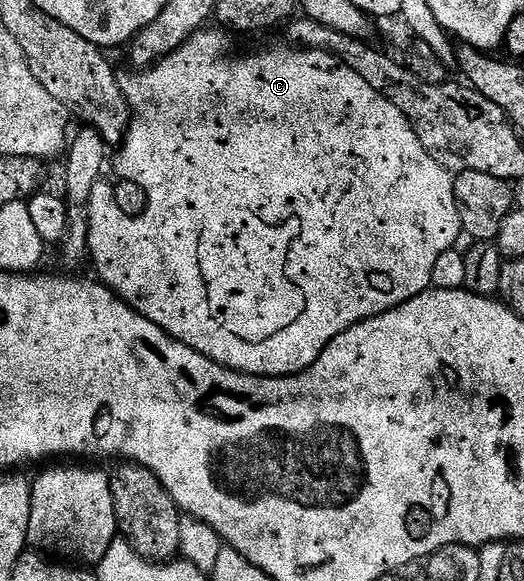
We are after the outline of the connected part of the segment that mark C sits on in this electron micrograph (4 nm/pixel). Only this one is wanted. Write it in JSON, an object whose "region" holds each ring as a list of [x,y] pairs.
{"region":[[[205,28],[190,36],[178,49],[160,59],[154,66],[141,69],[139,72],[132,72],[136,74],[123,75],[120,78],[120,87],[128,101],[128,111],[132,114],[132,119],[129,120],[128,131],[123,142],[120,143],[114,154],[117,174],[115,177],[130,184],[138,184],[138,188],[142,188],[142,192],[146,192],[146,200],[151,213],[139,218],[126,216],[126,212],[122,212],[122,208],[118,208],[113,183],[111,181],[108,183],[107,180],[96,182],[90,192],[90,200],[86,207],[88,211],[90,262],[96,265],[95,277],[111,288],[112,293],[118,295],[130,308],[134,308],[134,312],[138,312],[142,316],[146,316],[146,320],[158,324],[158,328],[162,328],[174,340],[194,348],[194,352],[202,352],[202,356],[206,356],[231,370],[238,370],[242,374],[257,374],[267,378],[300,374],[306,368],[310,368],[310,364],[314,364],[314,360],[318,360],[318,356],[322,356],[322,352],[330,344],[330,340],[334,340],[354,324],[384,314],[387,310],[400,306],[406,300],[418,296],[432,286],[432,273],[438,256],[442,256],[442,252],[453,249],[457,245],[456,241],[462,238],[460,213],[456,207],[454,184],[452,183],[453,175],[449,171],[443,170],[438,164],[438,160],[434,160],[434,156],[430,156],[430,152],[426,152],[426,148],[422,148],[422,140],[418,140],[414,128],[408,122],[408,117],[402,112],[398,112],[398,108],[394,108],[394,104],[390,104],[390,100],[386,100],[378,92],[374,92],[374,88],[370,88],[370,84],[366,84],[366,80],[362,80],[362,76],[358,76],[358,72],[354,72],[345,62],[341,62],[334,55],[326,53],[325,50],[305,50],[303,48],[289,48],[284,45],[285,47],[280,46],[277,50],[260,50],[257,54],[248,54],[245,58],[231,58],[228,55],[227,40],[220,38],[221,31],[219,29],[216,29],[217,31],[212,29]]]}

